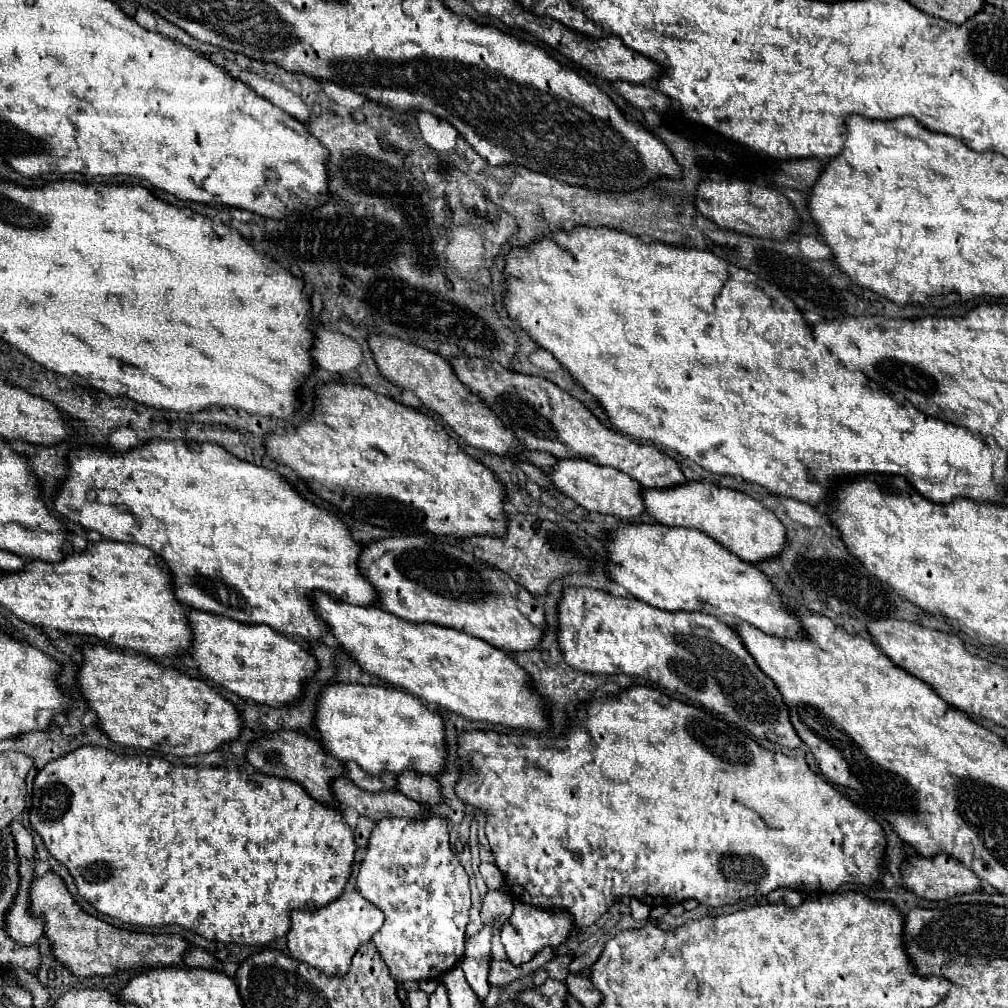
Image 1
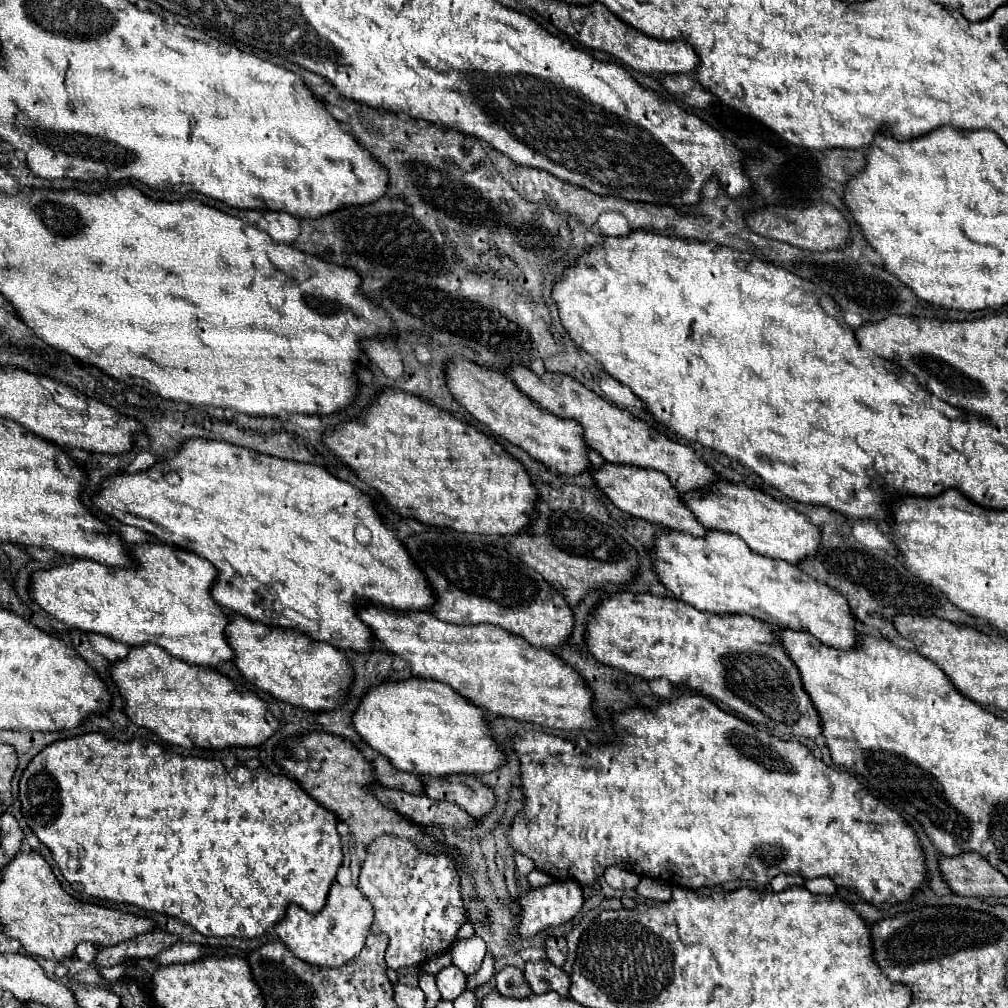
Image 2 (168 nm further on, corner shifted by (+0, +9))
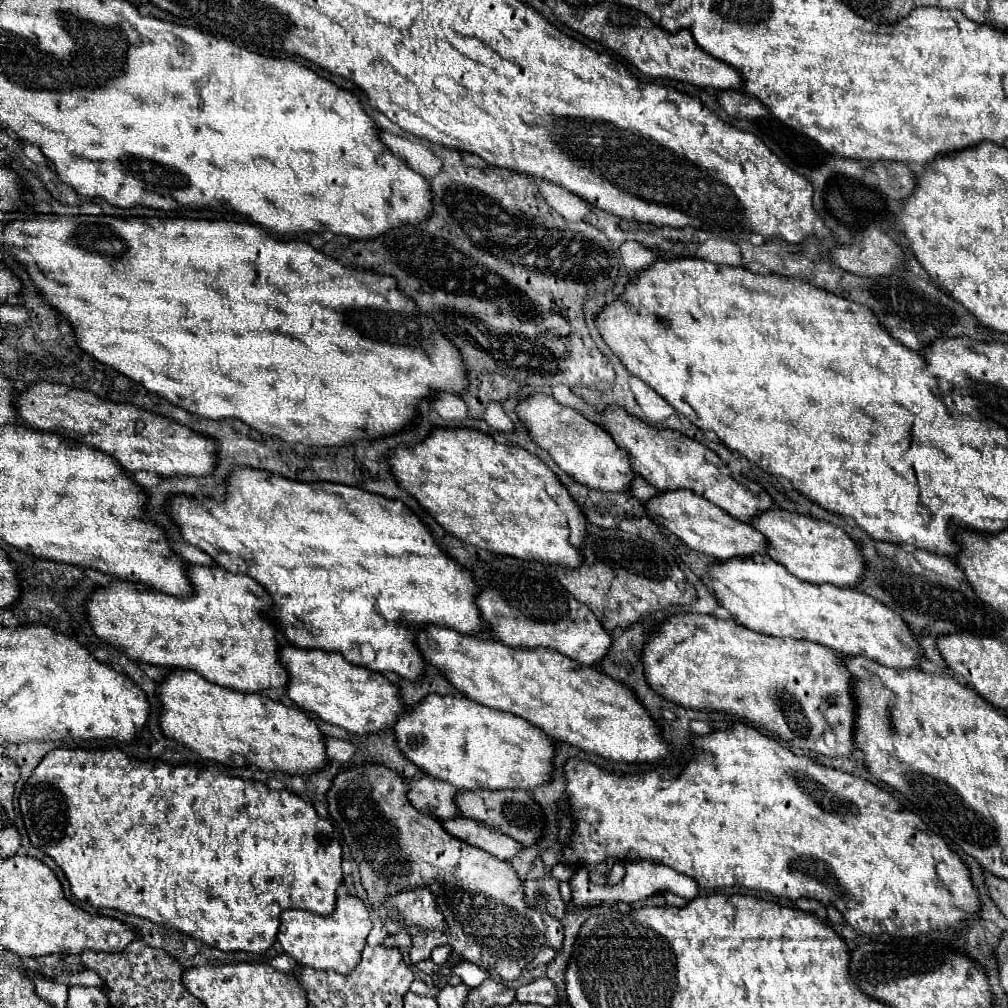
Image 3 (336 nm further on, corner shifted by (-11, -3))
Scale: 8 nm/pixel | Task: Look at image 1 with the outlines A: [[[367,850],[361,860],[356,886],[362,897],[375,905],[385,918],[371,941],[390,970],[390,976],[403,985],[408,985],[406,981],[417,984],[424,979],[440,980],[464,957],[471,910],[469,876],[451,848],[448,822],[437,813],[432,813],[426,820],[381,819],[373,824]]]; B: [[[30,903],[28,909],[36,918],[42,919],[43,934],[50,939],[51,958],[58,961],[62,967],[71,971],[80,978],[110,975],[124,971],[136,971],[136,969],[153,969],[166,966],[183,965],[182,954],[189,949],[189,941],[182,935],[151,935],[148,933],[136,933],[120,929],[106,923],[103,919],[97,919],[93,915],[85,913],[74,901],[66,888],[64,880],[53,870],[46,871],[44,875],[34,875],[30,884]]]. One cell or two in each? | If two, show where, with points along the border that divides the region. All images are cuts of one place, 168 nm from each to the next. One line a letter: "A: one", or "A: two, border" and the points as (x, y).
A: one
B: one

